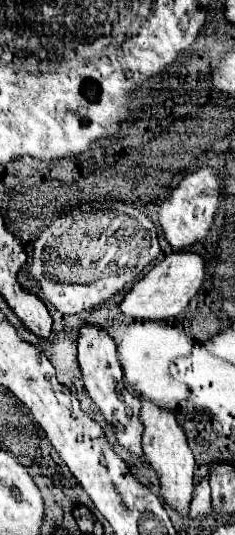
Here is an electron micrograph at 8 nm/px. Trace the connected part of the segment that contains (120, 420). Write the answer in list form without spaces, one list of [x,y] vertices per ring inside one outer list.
[[[85,325],[79,331],[79,367],[83,373],[83,383],[85,389],[89,393],[89,397],[93,399],[93,403],[99,407],[99,411],[103,413],[105,421],[115,429],[115,437],[117,443],[121,447],[125,447],[131,455],[137,457],[137,461],[145,461],[143,449],[141,449],[141,433],[143,433],[143,425],[139,419],[139,411],[141,411],[141,401],[135,395],[129,395],[123,387],[123,371],[117,359],[117,349],[115,349],[115,341],[109,337],[107,331]]]

